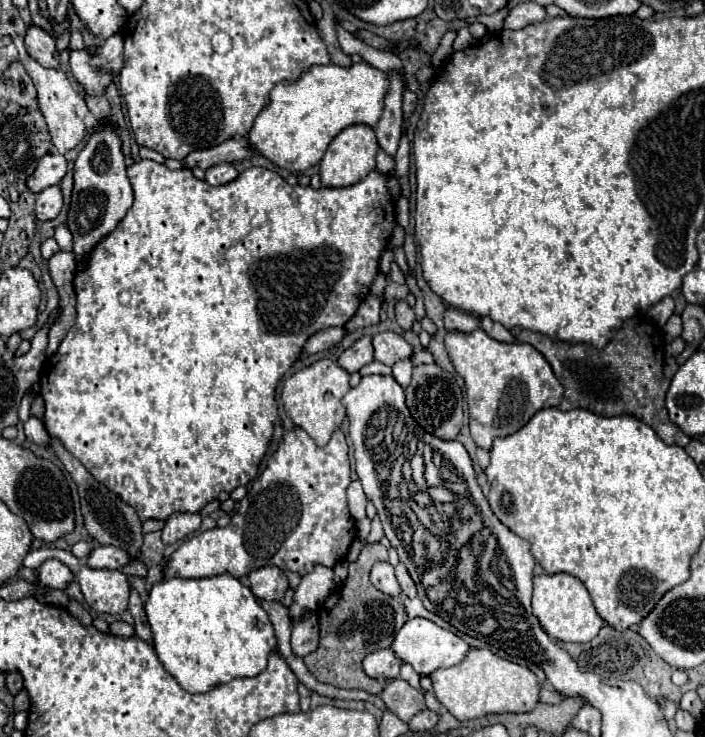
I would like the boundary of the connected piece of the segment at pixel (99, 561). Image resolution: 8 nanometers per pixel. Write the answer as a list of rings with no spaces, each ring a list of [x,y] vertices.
[[[95,546],[93,552],[89,554],[89,566],[91,568],[111,568],[111,570],[121,570],[131,562],[131,554],[125,552],[123,548],[117,546]]]

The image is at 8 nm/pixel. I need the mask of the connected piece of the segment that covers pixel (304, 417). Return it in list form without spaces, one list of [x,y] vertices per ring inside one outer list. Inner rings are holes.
[[[323,358],[289,376],[283,384],[281,400],[287,416],[295,422],[295,426],[303,428],[315,440],[317,446],[325,446],[331,434],[345,420],[345,406],[341,404],[341,398],[347,392],[349,392],[349,372],[345,372],[335,360]]]

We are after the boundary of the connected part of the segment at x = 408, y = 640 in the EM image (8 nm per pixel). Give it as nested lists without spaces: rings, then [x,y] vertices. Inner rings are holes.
[[[411,618],[403,624],[403,628],[399,630],[397,638],[393,640],[391,644],[391,650],[395,652],[397,658],[401,658],[403,662],[411,664],[413,670],[421,676],[429,676],[433,674],[437,668],[445,668],[445,666],[453,666],[453,664],[459,664],[467,650],[469,650],[469,644],[465,644],[459,636],[455,636],[453,632],[445,630],[445,628],[439,628],[437,624],[433,624],[431,620],[425,620],[425,618]]]

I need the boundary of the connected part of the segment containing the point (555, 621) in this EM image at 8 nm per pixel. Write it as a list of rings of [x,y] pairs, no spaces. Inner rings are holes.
[[[543,574],[533,578],[533,614],[539,618],[543,630],[563,642],[589,642],[603,628],[603,620],[597,614],[585,584],[571,574]]]

